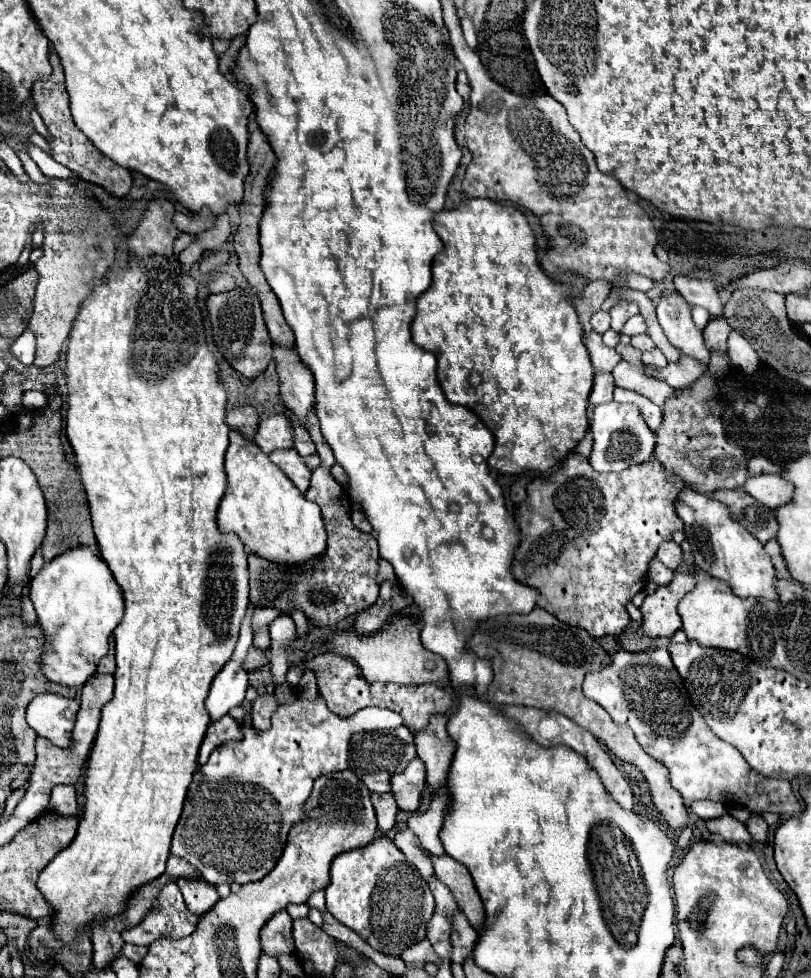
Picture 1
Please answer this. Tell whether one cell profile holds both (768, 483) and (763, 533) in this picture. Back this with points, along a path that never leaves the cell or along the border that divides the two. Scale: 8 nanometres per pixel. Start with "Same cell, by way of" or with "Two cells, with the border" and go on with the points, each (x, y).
Two cells, with the border (742, 489), (747, 491), (749, 496), (758, 500), (761, 504), (772, 508), (774, 511)

